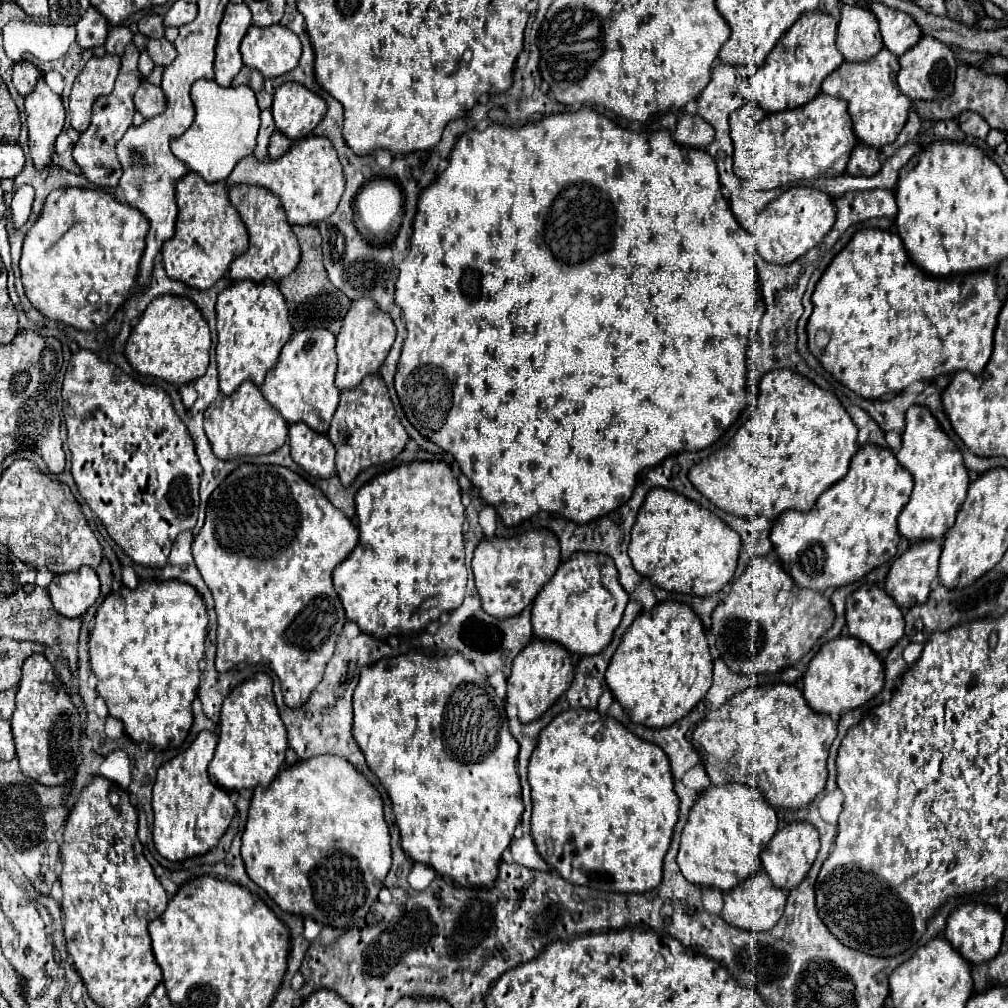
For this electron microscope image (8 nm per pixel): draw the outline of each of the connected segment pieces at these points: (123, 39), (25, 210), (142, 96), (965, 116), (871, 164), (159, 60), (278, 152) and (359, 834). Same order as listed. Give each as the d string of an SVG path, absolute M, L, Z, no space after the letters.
M120 25L120 27L112 27L108 31L104 47L106 47L106 53L114 53L114 55L122 57L128 43L132 43L132 31L128 27Z
M22 185L16 189L12 205L10 205L10 213L12 213L12 221L16 225L20 225L22 219L30 217L30 209L32 209L32 201L34 201L34 189L30 185Z
M142 81L142 85L136 91L134 103L136 103L136 109L146 119L152 119L152 117L160 115L166 109L166 95L164 95L164 91L160 87Z
M964 111L958 115L958 127L962 133L966 133L968 137L978 137L984 139L990 131L990 125L986 123L984 117L980 117L974 111Z
M858 143L852 149L846 173L848 175L864 175L864 177L872 177L880 171L882 161L880 161L880 151L878 149L870 149L862 143Z
M166 37L162 39L150 39L148 45L146 45L146 51L148 55L152 57L152 61L156 65L170 65L174 59L176 59L176 49L174 49L174 43L170 43Z
M274 131L272 137L270 137L270 145L268 145L270 159L282 157L282 153L286 153L290 149L290 145L292 145L292 141L286 135L282 135L280 131Z
M318 755L308 761L298 761L280 771L268 789L254 789L242 835L242 859L248 877L262 887L280 909L300 917L312 917L320 925L346 929L370 911L390 871L390 835L384 821L382 799L366 777L342 757Z

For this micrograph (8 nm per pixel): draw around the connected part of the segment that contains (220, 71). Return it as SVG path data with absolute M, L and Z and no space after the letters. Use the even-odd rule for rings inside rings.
M230 3L226 7L224 19L220 23L220 35L218 35L216 59L214 59L214 73L216 73L214 79L222 87L230 85L236 73L244 65L240 55L240 41L250 25L252 25L252 13L246 3L240 5Z

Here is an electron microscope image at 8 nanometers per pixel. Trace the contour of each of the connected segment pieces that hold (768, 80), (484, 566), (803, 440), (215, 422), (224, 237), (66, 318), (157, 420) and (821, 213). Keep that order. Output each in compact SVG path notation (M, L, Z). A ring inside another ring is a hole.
M824 11L802 13L798 21L778 39L776 47L766 57L766 63L756 68L752 77L754 103L764 111L776 113L800 107L820 93L822 81L844 63L842 53L836 49L838 21Z
M548 529L528 531L524 535L504 539L502 537L482 539L472 559L474 583L482 601L482 609L486 609L486 613L498 619L518 615L526 605L534 601L544 583L550 581L558 565L560 565L558 539Z
M790 369L770 371L762 377L758 405L748 423L738 429L726 447L696 463L690 469L688 479L712 505L730 515L746 519L764 515L766 519L774 521L788 509L810 511L816 499L848 473L850 459L858 451L856 433L858 429L854 421L834 393L820 389L810 379Z
M244 381L238 391L234 395L224 395L220 397L218 403L214 403L208 411L206 411L206 419L204 419L204 429L206 435L210 439L212 451L218 459L236 459L236 457L246 457L246 455L268 455L274 453L276 449L280 449L288 437L288 423L278 415L278 411L262 397L260 389L252 383L252 381Z
M194 171L176 183L176 203L176 235L162 247L166 273L194 289L210 289L230 263L248 249L246 227L228 199L226 183L206 183Z
M78 187L56 189L46 199L42 215L26 235L22 249L20 271L30 303L48 319L62 321L82 331L98 329L116 313L136 285L138 261L146 245L148 227L148 219L138 209L118 203L110 193ZM92 291L96 291L98 297L90 297Z
M78 349L72 353L62 397L68 447L72 453L72 475L80 495L128 557L144 567L164 567L176 535L196 525L200 505L198 487L202 479L194 441L176 415L168 393L156 385L138 383L120 367L100 361L92 351Z
M790 187L778 199L768 203L752 221L750 231L762 257L776 265L786 265L806 255L812 247L820 245L822 237L832 229L836 209L830 195L810 187Z

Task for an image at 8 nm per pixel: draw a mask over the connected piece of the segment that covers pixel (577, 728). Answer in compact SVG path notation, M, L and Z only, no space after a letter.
M570 709L554 717L554 721L550 721L550 725L540 733L540 741L530 757L528 781L532 787L532 823L530 823L532 839L542 859L546 859L546 863L554 871L558 871L566 881L598 891L616 891L616 893L646 893L662 881L662 861L670 847L674 827L678 823L678 795L674 793L674 777L668 765L668 757L666 753L662 753L662 749L658 749L658 745L642 741L610 715L600 717L598 711Z

